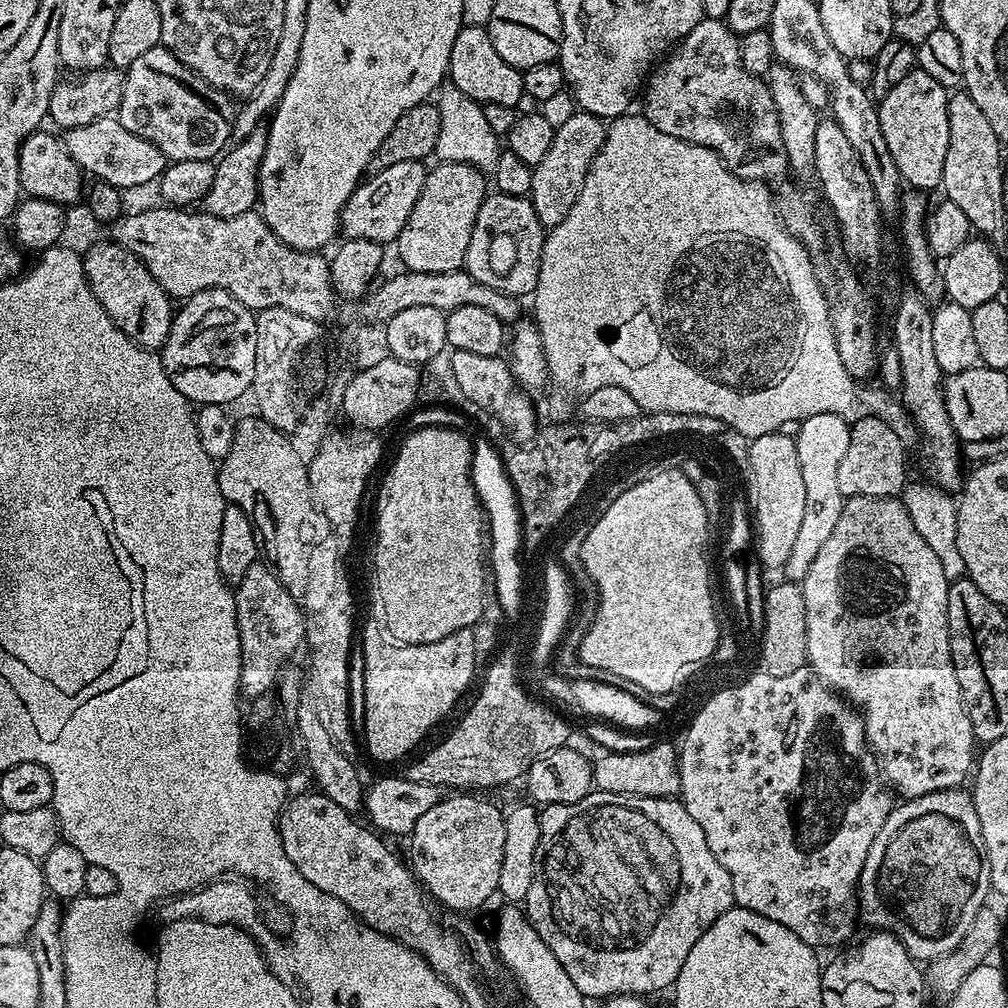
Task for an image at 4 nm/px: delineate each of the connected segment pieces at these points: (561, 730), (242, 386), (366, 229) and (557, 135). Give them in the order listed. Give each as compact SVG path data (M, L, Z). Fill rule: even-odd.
M494 660L487 665L488 673L479 681L480 693L476 701L468 708L468 713L456 724L456 729L425 754L424 760L412 764L406 769L410 782L426 782L444 790L484 790L480 788L496 788L499 784L508 784L527 773L528 767L538 758L550 754L554 750L565 747L572 736L572 728L555 712L551 703L543 704L535 700L520 685L518 668L508 668L508 664L498 664Z
M217 288L202 290L181 304L175 309L170 334L159 353L166 374L174 382L174 390L193 405L228 403L250 387L254 378L258 334L253 309Z
M411 160L396 162L386 170L373 173L361 181L343 207L343 214L340 215L341 233L352 240L366 238L367 241L376 241L383 245L395 243L422 192L427 173L423 161Z
M583 110L573 111L566 122L555 125L550 142L550 150L532 169L532 181L528 196L534 206L534 214L538 214L538 222L545 230L557 228L570 214L570 206L578 202L578 193L582 190L582 182L586 182L586 174L598 154L602 150L604 139L608 136L605 121L599 116L592 116Z

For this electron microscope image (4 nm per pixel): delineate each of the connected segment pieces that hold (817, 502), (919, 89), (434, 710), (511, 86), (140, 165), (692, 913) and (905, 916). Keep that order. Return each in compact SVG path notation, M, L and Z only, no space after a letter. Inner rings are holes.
M814 414L800 421L794 439L802 466L802 482L806 485L806 510L802 510L802 526L782 572L793 582L803 582L810 566L814 566L814 558L818 558L818 550L822 550L838 523L838 514L842 514L846 497L838 490L838 466L850 443L850 424L838 414Z
M913 70L879 101L882 135L889 146L890 158L900 171L901 181L912 184L913 189L941 187L946 146L950 146L949 95L949 89L934 82L930 74Z
M383 627L368 628L364 632L364 744L376 760L392 764L412 752L420 739L452 712L452 707L464 696L464 691L477 679L474 634L463 628L438 642L401 644L393 642Z
M484 26L461 28L458 38L454 38L454 50L450 50L448 76L451 87L485 106L497 104L500 108L512 108L519 100L525 99L521 69L510 66L504 61L502 54L494 50L494 42Z
M115 115L103 116L90 126L78 126L67 129L63 133L62 143L81 172L97 181L114 186L117 190L124 188L140 188L143 184L159 181L160 175L164 172L166 161L162 150L146 138L138 138L138 134L130 134L126 126Z
M593 790L578 802L549 804L540 812L540 837L534 862L534 882L530 882L530 894L526 901L528 921L534 926L534 930L538 930L542 942L546 942L550 950L554 950L554 958L562 962L566 974L570 974L570 982L574 982L574 986L578 986L578 990L586 998L647 997L648 992L671 989L682 970L682 962L686 962L686 954L694 950L694 942L698 942L704 931L733 907L730 874L722 867L722 862L714 858L710 846L706 846L706 834L702 834L702 826L694 822L690 810L686 810L686 806L679 799L667 796L623 796L617 792Z
M963 787L947 788L913 796L900 803L893 807L882 830L878 830L874 838L874 846L870 846L870 854L866 854L866 866L862 866L860 875L858 908L863 923L865 920L873 924L873 929L898 937L913 960L931 962L958 947L976 915L985 907L987 900L984 899L993 891L990 862L986 858L982 822L978 822L978 810L971 791Z

